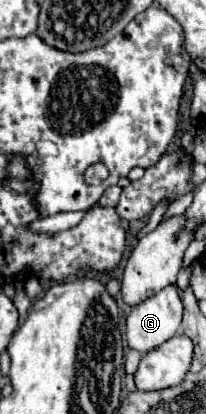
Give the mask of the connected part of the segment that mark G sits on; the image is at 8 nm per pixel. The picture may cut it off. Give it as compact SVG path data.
M169 285L157 295L145 299L131 309L127 317L127 343L139 353L147 353L167 339L171 339L181 325L183 305L179 299L179 289Z

